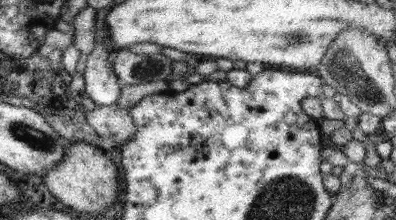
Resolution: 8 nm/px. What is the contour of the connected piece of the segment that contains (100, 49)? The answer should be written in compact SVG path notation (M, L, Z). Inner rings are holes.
M96 40L94 49L86 57L83 93L88 94L88 97L98 106L110 106L120 98L122 83L112 70L109 60L111 55L106 41Z

